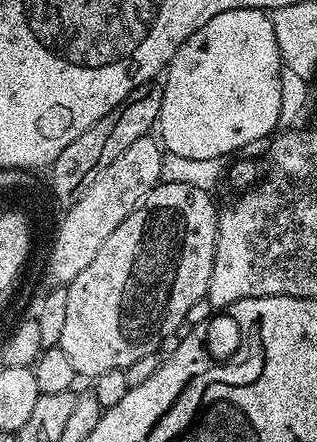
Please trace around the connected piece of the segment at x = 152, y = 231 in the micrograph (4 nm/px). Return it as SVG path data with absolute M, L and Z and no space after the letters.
M159 182L145 198L100 244L100 252L65 287L68 309L64 319L64 332L60 332L58 345L72 363L75 375L82 374L97 380L110 370L125 370L136 364L140 356L158 354L163 342L179 333L178 325L190 314L190 309L206 298L206 289L212 276L212 264L218 239L219 207L214 207L211 191L192 188L192 184Z

